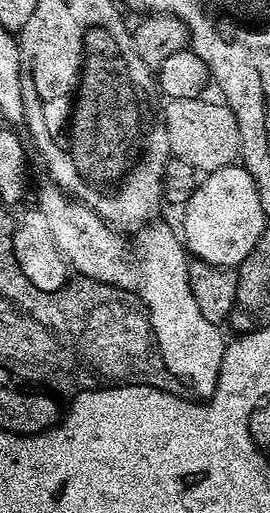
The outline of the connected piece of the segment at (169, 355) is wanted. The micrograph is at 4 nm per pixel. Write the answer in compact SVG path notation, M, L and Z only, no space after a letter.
M57 187L49 188L39 188L37 193L42 197L46 221L50 221L50 229L54 229L58 245L62 245L62 249L74 257L73 272L87 281L99 281L135 293L146 306L146 312L153 311L155 314L150 322L154 329L154 339L162 342L162 350L170 369L183 377L180 386L190 388L189 392L195 398L213 397L228 341L222 338L218 330L221 328L215 322L200 315L200 306L192 296L192 287L188 283L188 250L175 226L173 229L165 225L162 219L155 219L133 234L134 246L129 249L122 238L125 236L107 225L106 220L96 211L71 199Z

